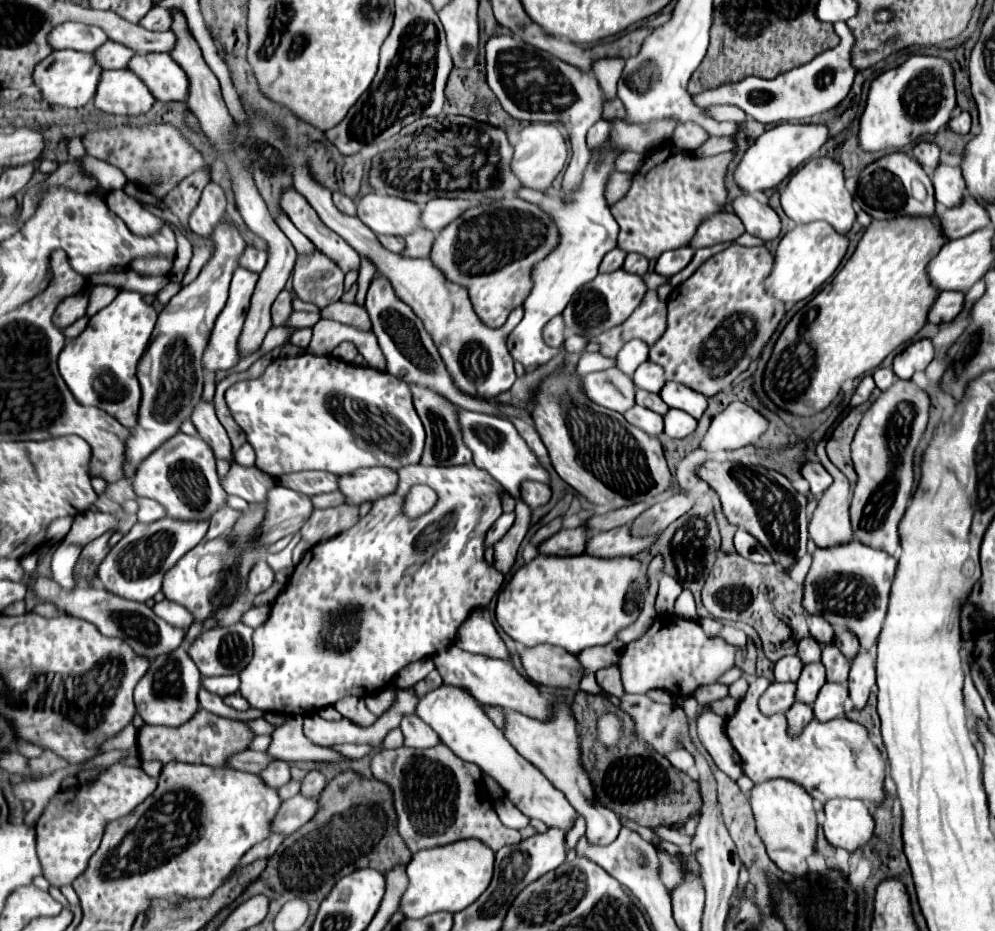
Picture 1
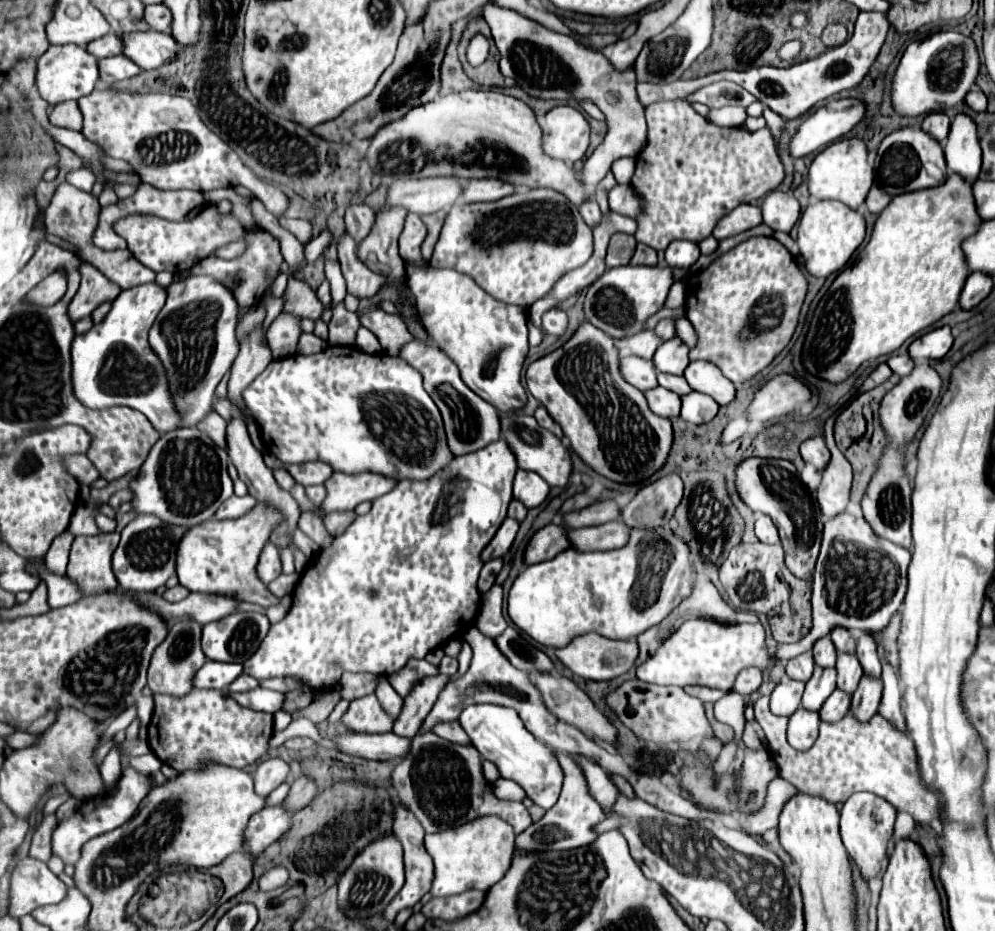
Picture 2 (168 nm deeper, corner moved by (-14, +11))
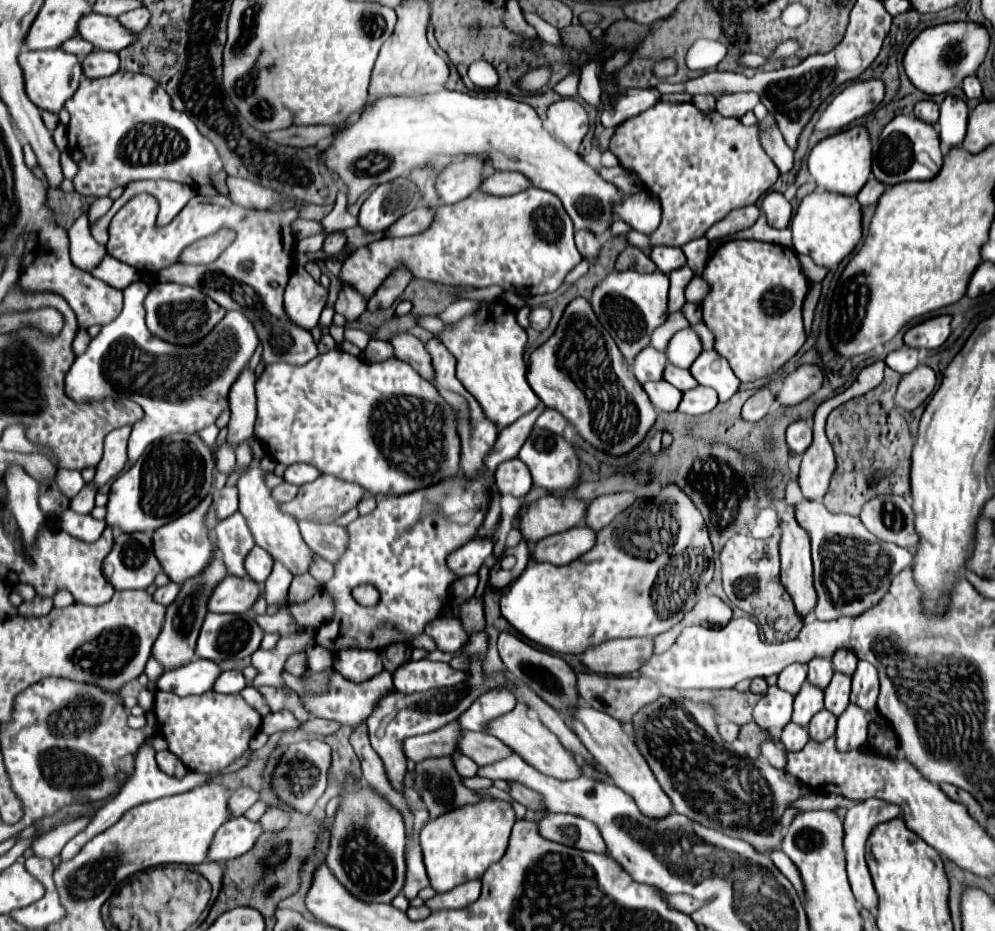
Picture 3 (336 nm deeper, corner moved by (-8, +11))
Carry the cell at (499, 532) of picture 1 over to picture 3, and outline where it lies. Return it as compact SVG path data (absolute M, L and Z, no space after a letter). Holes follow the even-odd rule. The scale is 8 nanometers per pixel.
M474 539L474 541L468 541L466 545L454 549L446 557L446 565L454 575L464 577L464 575L478 573L480 565L490 555L492 555L492 539Z

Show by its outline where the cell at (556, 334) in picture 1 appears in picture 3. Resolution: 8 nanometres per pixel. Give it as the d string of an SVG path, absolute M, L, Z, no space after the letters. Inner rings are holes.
M534 307L530 311L528 319L530 319L530 327L532 329L544 331L548 327L548 323L550 323L550 309L546 309L546 307Z

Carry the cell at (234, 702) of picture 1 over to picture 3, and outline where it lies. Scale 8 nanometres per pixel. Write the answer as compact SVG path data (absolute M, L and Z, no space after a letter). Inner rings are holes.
M224 671L216 679L212 691L216 691L216 693L240 693L244 687L246 687L246 679L240 671Z

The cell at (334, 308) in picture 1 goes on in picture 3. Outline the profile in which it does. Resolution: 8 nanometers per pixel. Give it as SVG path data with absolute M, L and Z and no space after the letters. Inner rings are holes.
M398 333L390 339L390 343L394 345L396 357L400 357L408 365L412 365L424 379L428 379L432 383L432 379L434 379L432 357L420 339L416 339L414 335L408 335L408 333Z

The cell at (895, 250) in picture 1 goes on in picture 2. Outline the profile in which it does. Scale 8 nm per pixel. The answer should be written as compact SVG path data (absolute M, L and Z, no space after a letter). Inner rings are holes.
M950 175L942 187L930 191L914 191L914 195L898 195L876 219L870 243L860 251L854 265L842 271L820 299L810 329L802 345L802 367L828 383L846 381L866 359L878 359L894 353L908 337L924 331L944 315L948 315L968 277L966 261L960 249L962 239L978 231L978 219L972 195L972 183L962 183L958 175Z

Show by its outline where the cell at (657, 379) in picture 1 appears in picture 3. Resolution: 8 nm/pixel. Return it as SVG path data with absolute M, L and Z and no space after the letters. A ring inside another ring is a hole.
M682 329L678 331L672 339L670 339L670 345L668 345L668 361L676 367L684 367L688 369L696 357L702 353L702 343L698 339L698 335L694 333L694 329Z

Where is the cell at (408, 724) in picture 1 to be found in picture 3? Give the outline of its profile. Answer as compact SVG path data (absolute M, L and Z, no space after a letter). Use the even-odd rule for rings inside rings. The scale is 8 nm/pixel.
M462 731L458 749L462 755L470 757L478 765L490 765L490 763L506 759L508 755L514 753L500 739L496 739L488 733L480 733L480 731Z

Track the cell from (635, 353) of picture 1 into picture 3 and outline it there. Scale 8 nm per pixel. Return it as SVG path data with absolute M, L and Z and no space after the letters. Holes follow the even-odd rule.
M684 265L684 267L670 273L670 301L668 301L670 303L670 313L678 311L686 303L684 289L692 281L692 277L694 277L694 273L688 265Z

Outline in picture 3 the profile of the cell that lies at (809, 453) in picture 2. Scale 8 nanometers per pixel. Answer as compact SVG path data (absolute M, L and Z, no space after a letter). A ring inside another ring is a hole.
M798 419L798 421L790 423L786 429L786 441L794 453L802 455L812 443L812 427L808 425L808 421Z

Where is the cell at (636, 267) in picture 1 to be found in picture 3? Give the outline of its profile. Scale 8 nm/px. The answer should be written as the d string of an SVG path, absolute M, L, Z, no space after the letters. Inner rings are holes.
M626 247L616 261L616 271L638 271L638 273L654 273L656 265L652 259L638 247Z

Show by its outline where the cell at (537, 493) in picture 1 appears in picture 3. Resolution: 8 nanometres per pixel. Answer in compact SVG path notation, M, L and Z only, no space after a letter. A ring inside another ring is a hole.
M516 457L500 463L494 473L494 485L498 493L502 495L514 495L514 497L524 497L532 489L532 477L528 467Z

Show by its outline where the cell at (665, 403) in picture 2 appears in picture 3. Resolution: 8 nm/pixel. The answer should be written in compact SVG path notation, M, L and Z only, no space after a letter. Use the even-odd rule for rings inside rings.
M660 379L660 381L646 381L644 383L644 391L648 393L652 405L658 409L658 411L676 411L680 399L682 399L682 393L672 387L668 381Z

